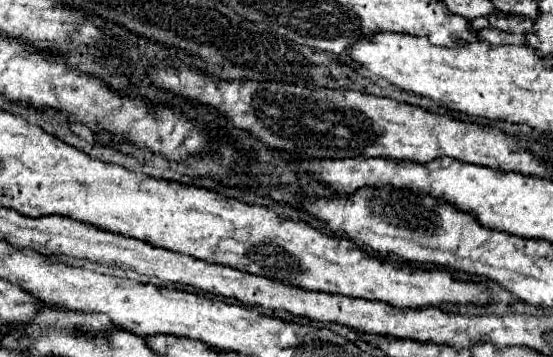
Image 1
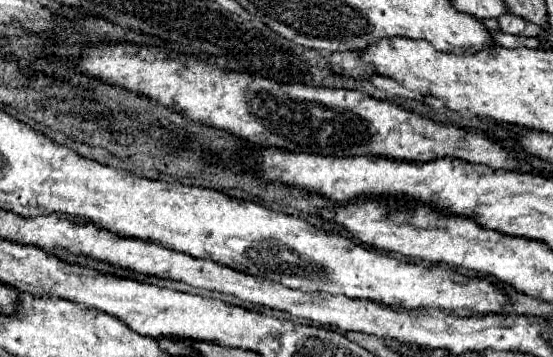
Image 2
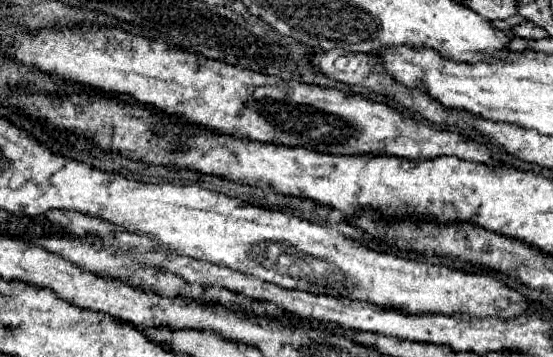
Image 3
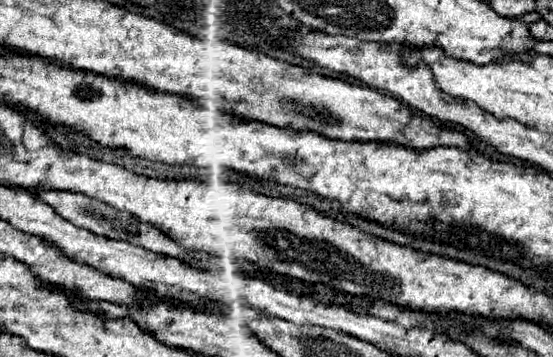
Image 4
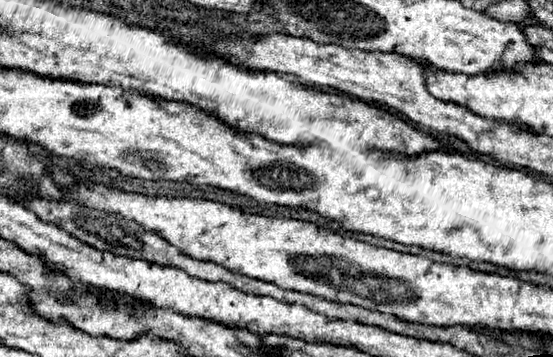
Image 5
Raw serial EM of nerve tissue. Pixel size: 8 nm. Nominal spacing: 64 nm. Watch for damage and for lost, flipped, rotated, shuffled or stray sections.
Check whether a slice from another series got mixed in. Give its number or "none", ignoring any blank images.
none

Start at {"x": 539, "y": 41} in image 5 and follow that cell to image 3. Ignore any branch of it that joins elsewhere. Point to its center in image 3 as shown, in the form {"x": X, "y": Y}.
{"x": 531, "y": 30}

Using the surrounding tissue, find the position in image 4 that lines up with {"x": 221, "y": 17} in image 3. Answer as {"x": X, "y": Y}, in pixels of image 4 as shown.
{"x": 229, "y": 0}

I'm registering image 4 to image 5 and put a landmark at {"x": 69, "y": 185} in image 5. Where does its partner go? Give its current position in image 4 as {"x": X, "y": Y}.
{"x": 68, "y": 168}

